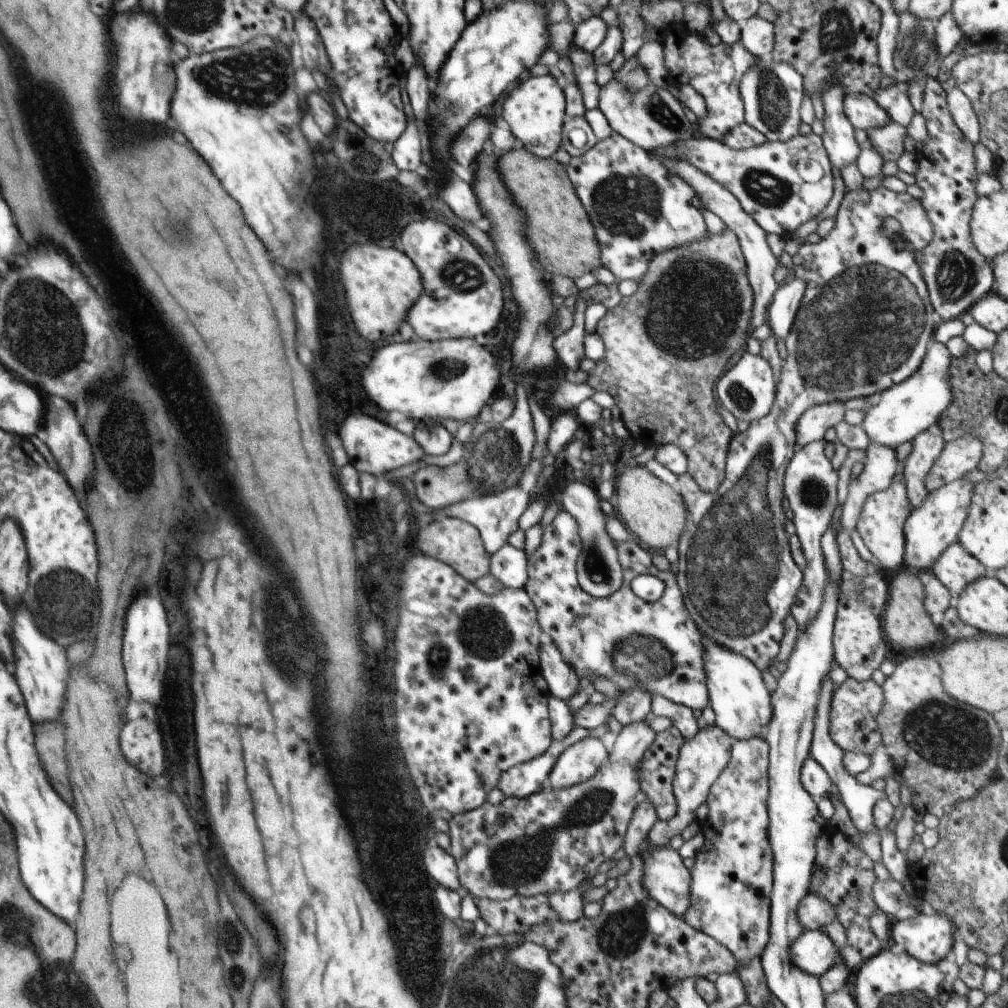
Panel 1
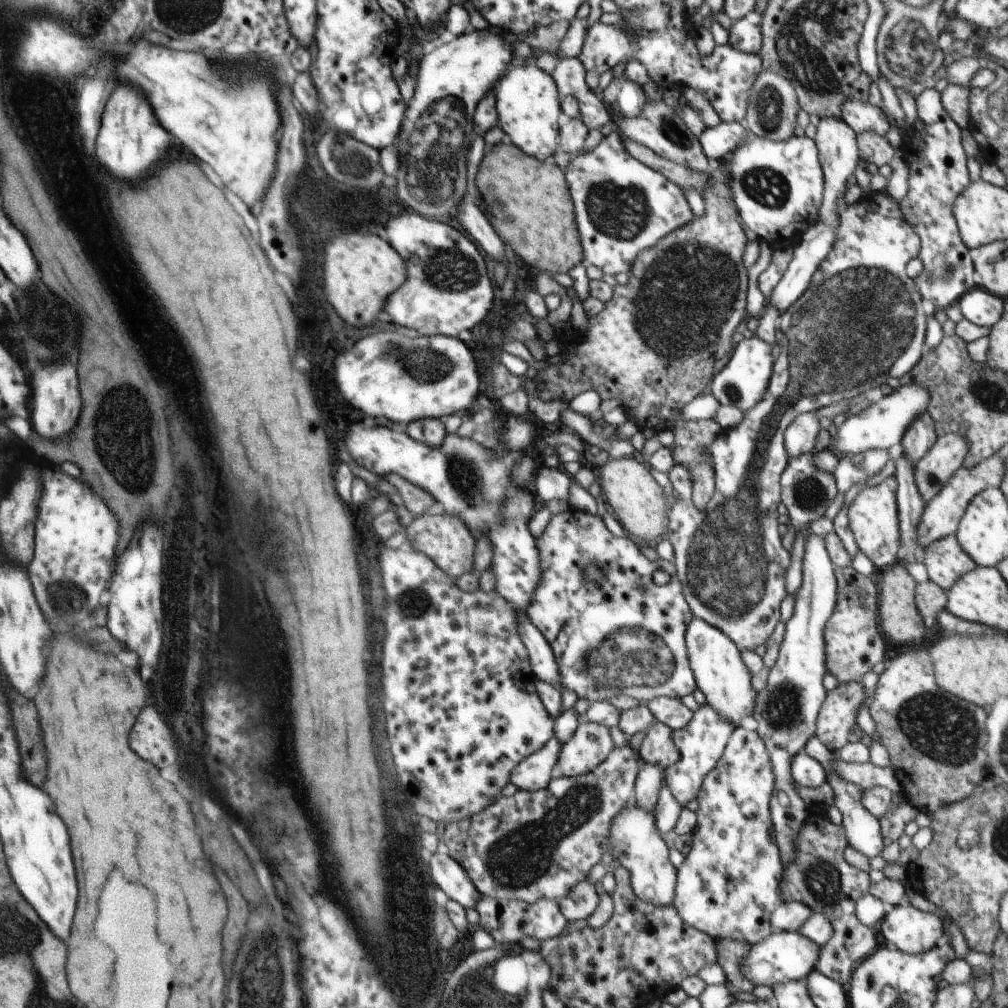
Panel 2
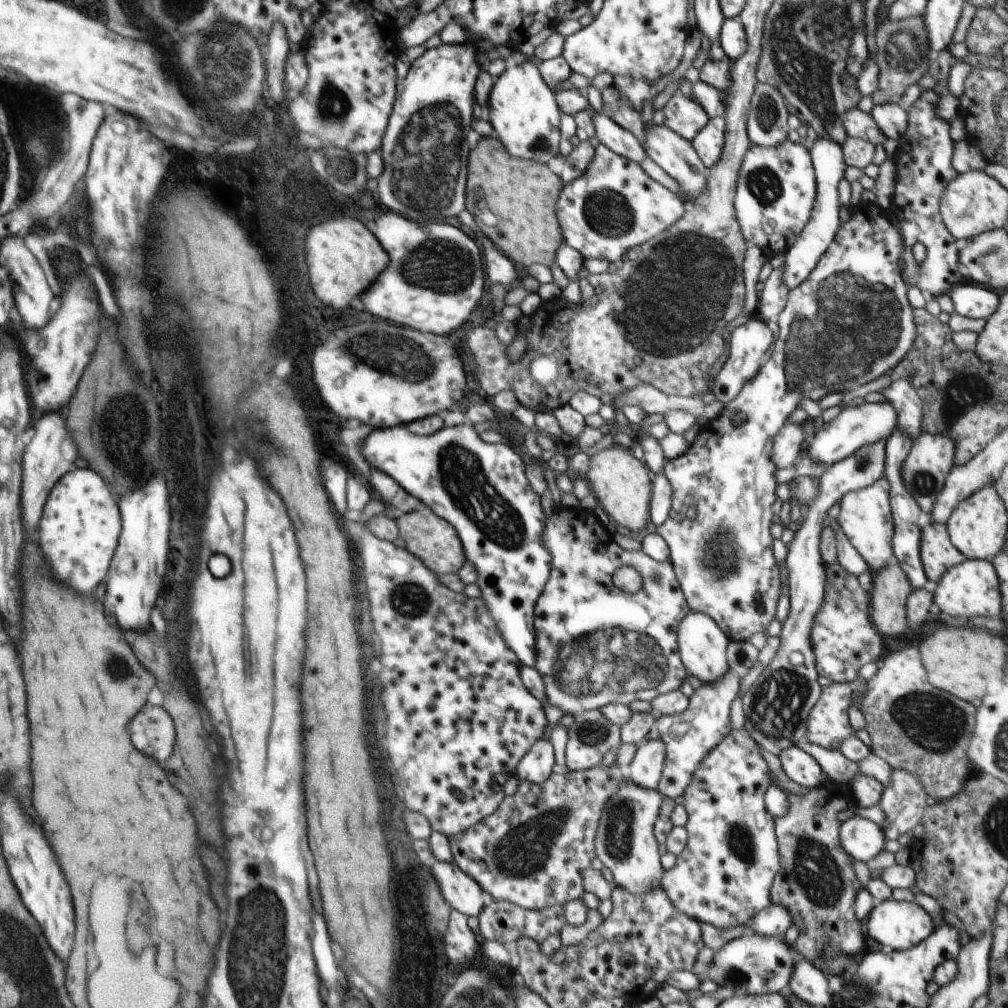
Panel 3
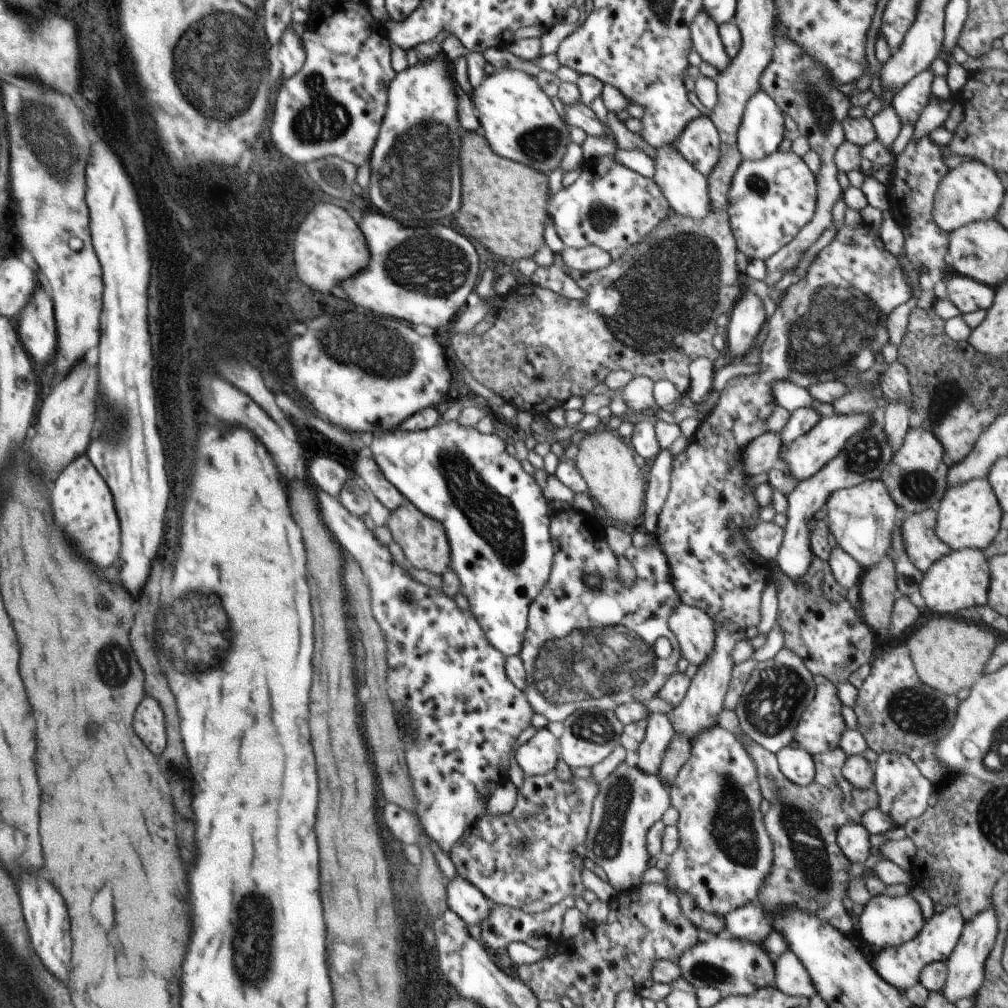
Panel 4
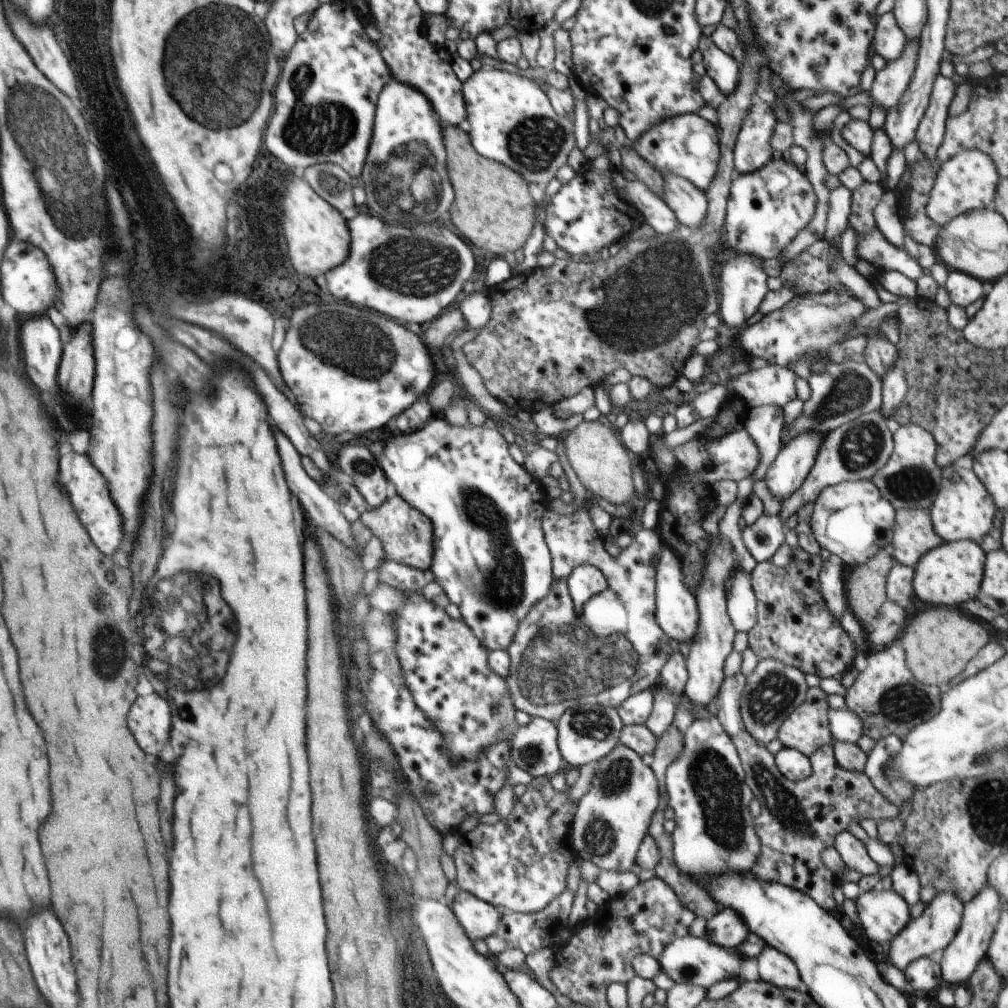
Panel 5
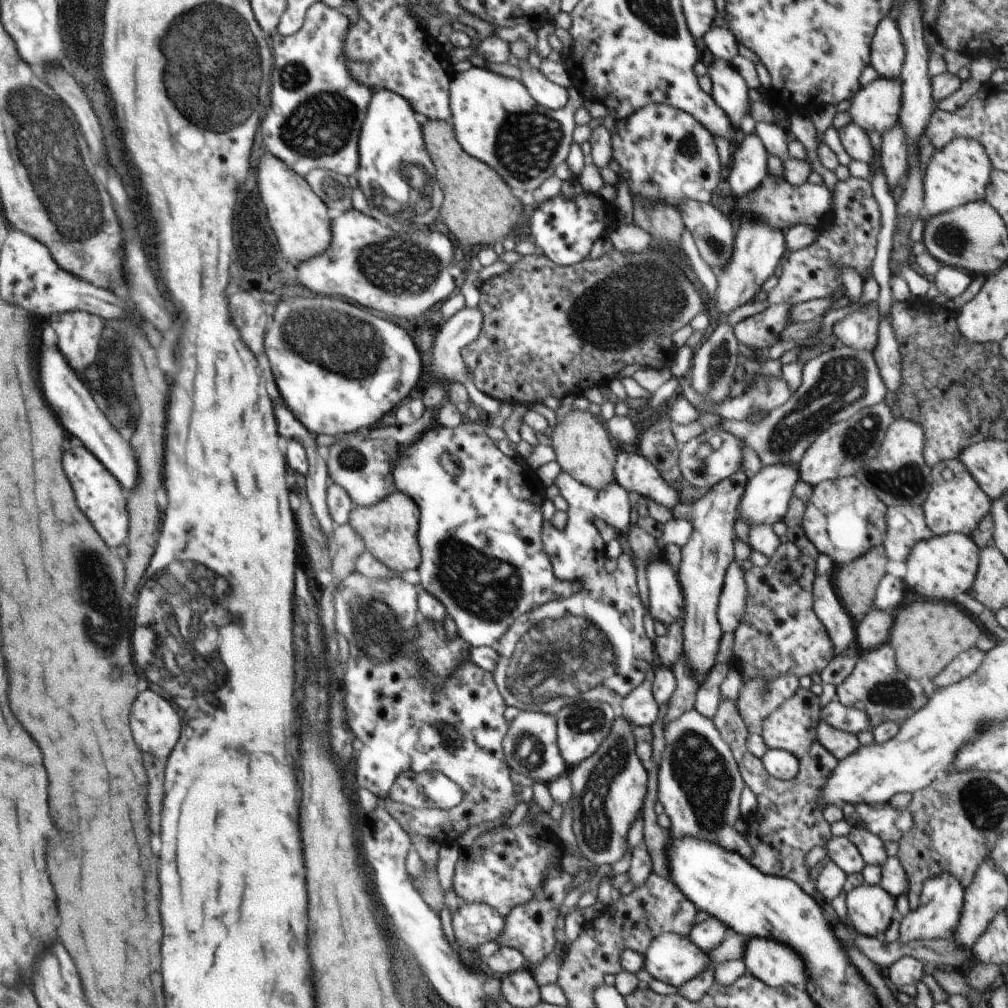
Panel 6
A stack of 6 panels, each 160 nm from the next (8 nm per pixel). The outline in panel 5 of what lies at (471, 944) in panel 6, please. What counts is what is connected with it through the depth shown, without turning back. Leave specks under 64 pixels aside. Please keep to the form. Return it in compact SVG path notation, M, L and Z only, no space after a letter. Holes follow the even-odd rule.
M462 890L453 898L451 909L472 942L494 934L502 915L501 909Z

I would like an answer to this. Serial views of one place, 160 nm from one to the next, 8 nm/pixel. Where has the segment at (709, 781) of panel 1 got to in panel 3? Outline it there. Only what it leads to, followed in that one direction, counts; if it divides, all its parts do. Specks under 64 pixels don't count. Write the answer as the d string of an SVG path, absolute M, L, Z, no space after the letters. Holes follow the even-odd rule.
M731 670L713 683L702 684L689 698L686 711L677 715L657 718L655 733L665 744L665 769L663 770L659 792L671 799L680 801L684 791L692 782L695 770L708 756L708 753L730 732L730 704L739 694L740 677Z

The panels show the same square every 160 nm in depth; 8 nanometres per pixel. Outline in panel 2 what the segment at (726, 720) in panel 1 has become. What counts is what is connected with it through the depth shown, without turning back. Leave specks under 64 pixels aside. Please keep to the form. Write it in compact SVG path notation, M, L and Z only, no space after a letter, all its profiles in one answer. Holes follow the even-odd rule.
M693 617L690 621L685 639L689 665L693 670L697 688L706 697L707 704L734 728L742 727L742 720L753 716L755 712L757 692L752 687L752 674L738 647L721 630L698 617Z

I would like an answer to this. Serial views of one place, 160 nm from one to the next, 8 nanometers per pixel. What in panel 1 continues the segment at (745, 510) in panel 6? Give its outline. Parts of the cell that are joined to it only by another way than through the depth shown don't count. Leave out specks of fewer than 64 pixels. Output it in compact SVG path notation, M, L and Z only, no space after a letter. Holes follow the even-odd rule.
M933 337L928 343L925 358L927 362L922 362L914 374L882 391L880 402L865 414L861 426L870 441L896 449L904 442L913 441L933 424L939 424L941 415L952 402L953 386L949 381L952 356L946 345Z

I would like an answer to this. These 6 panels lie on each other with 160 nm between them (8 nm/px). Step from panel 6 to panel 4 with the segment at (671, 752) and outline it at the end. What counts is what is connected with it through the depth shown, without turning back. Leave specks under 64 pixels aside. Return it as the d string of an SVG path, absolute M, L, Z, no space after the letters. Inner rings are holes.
M718 724L703 730L692 740L690 758L680 768L668 791L671 806L679 812L676 826L680 845L670 856L667 869L650 867L643 874L643 882L663 884L675 895L678 892L689 894L700 910L721 917L758 900L760 887L770 874L775 856L763 821L764 815L760 811L763 796L757 768L746 747L733 733Z

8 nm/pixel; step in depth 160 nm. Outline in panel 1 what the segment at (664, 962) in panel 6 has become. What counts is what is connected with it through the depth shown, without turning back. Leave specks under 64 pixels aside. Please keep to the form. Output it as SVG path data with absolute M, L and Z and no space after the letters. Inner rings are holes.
M822 929L805 930L788 948L792 966L818 978L840 962L838 950Z

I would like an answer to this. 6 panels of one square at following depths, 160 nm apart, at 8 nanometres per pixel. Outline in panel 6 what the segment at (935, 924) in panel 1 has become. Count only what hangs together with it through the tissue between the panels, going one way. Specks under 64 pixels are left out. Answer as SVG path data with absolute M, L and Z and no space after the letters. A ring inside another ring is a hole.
M862 885L848 892L847 914L856 932L883 937L892 922L896 901L880 885Z

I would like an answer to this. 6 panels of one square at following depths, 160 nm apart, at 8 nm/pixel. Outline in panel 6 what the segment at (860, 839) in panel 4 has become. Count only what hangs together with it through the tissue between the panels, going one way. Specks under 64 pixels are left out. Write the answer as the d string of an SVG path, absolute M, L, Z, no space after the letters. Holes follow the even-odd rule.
M832 837L827 843L827 856L847 875L861 873L867 865L856 845L848 837Z

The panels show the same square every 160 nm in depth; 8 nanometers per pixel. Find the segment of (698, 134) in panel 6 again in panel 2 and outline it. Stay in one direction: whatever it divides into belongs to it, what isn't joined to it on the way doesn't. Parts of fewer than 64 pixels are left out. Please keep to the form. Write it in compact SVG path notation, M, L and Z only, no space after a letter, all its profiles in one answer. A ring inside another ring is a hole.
M736 121L720 122L715 127L704 128L699 136L699 141L708 160L724 160L728 153L733 153L740 145L744 144L746 131Z

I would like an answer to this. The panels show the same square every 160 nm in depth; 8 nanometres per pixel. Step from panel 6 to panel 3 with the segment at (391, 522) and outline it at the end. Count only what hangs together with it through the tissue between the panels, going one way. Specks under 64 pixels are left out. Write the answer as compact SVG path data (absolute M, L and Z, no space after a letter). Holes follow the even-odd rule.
M426 504L420 505L415 511L405 513L396 522L399 536L406 542L406 548L421 558L422 562L437 575L456 574L466 562L464 547L456 529Z

